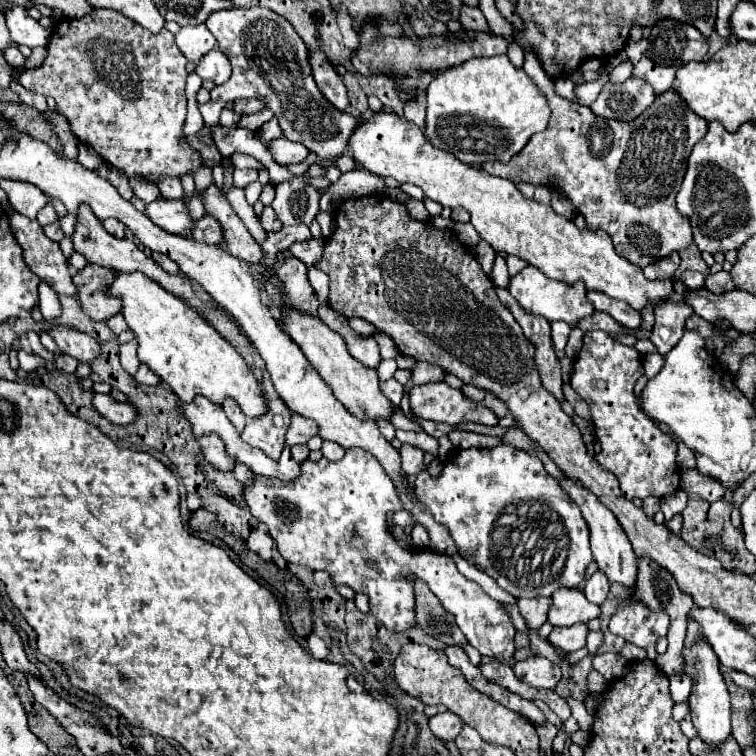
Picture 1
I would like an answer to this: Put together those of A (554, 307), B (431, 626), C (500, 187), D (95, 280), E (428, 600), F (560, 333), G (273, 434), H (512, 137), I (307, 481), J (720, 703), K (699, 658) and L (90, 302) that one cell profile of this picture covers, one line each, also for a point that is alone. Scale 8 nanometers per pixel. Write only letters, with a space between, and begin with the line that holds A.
A
B E
C
D L
F
G
H
I
J K

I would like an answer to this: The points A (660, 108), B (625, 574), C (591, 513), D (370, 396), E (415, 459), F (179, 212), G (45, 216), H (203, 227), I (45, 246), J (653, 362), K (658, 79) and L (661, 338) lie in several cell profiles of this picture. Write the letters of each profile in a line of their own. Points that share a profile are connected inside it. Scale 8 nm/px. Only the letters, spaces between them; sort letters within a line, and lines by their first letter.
A
B C
D
E
F
G
H
I
J
K
L

